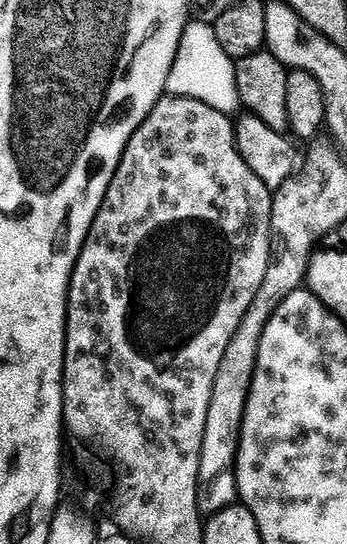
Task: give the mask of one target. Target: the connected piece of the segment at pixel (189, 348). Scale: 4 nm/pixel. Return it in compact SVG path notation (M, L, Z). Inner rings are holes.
M165 95L148 112L148 118L140 124L128 140L128 146L124 148L124 154L120 159L120 166L117 167L104 195L104 201L101 202L100 209L92 220L88 237L85 238L76 259L76 265L73 267L72 281L68 284L67 331L80 333L80 339L74 349L64 349L64 389L70 389L70 393L64 393L64 417L72 417L72 411L75 411L79 419L80 409L82 409L82 399L74 395L74 385L78 387L78 381L74 381L78 377L74 375L94 375L94 379L114 379L114 385L120 385L120 393L124 393L124 397L132 393L128 401L136 401L136 397L140 397L140 401L148 401L148 421L152 421L152 401L156 401L156 405L172 405L172 417L168 417L168 429L172 429L172 441L180 441L180 453L184 453L184 461L188 461L188 465L180 469L180 473L184 473L184 477L180 477L180 481L184 481L184 493L176 493L180 485L172 485L172 505L176 505L176 501L184 501L184 505L192 509L192 465L200 465L200 452L204 442L212 388L226 347L231 343L238 327L244 322L244 316L247 315L252 300L256 298L266 279L268 266L273 262L273 200L273 190L268 189L266 183L247 166L246 160L237 149L236 126L231 116L193 98ZM128 373L136 373L136 381L132 381Z

